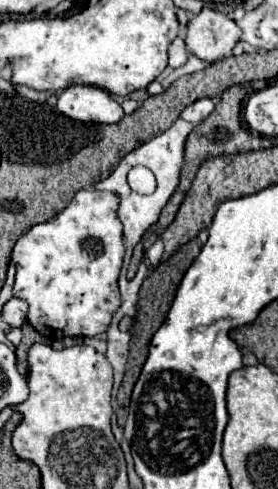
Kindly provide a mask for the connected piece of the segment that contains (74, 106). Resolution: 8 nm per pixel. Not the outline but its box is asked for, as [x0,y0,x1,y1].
[57,84,125,124]

